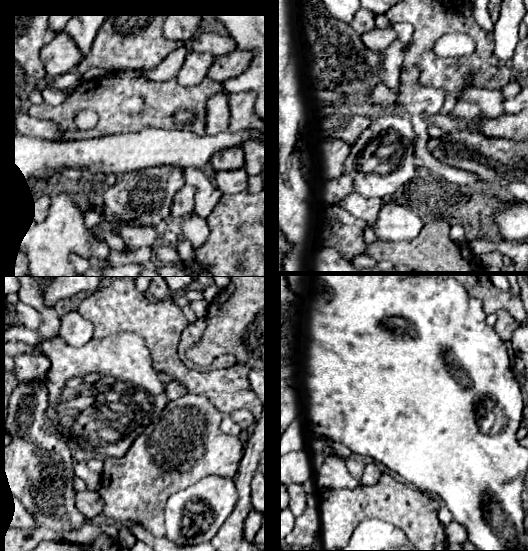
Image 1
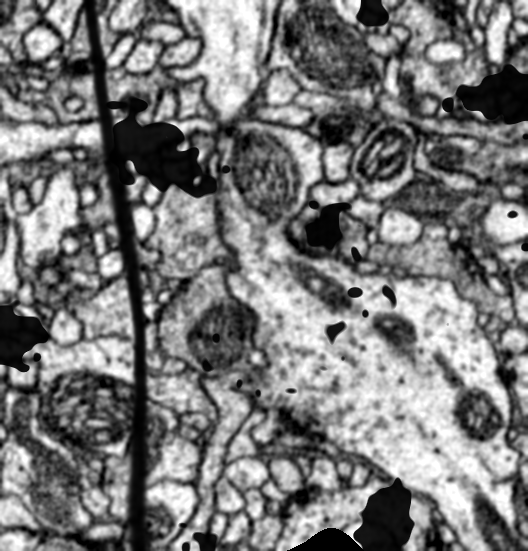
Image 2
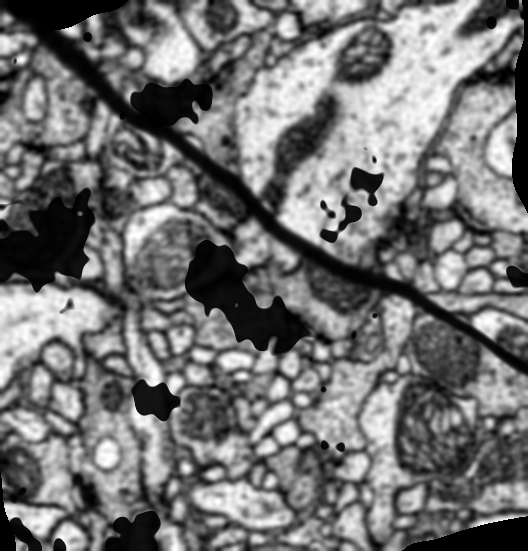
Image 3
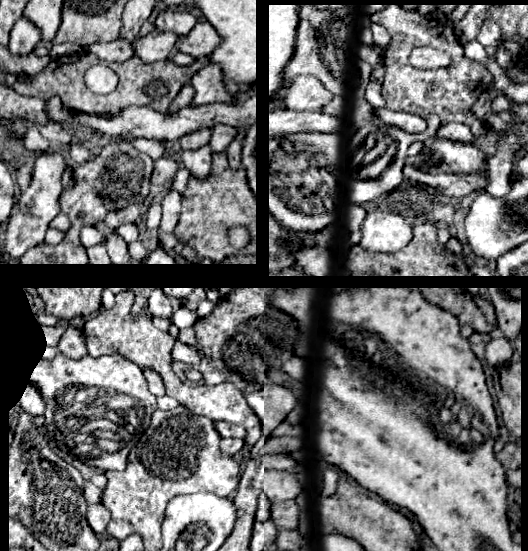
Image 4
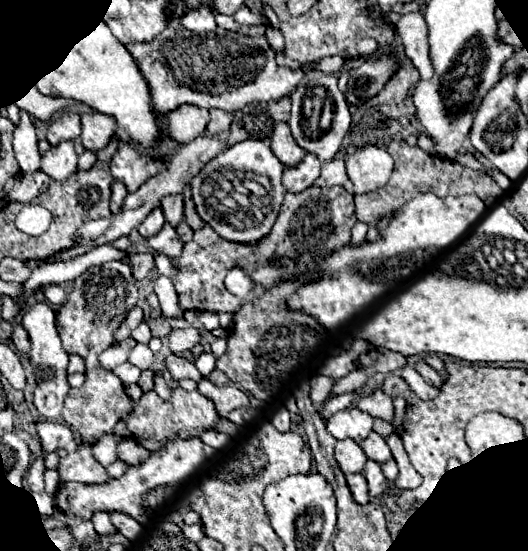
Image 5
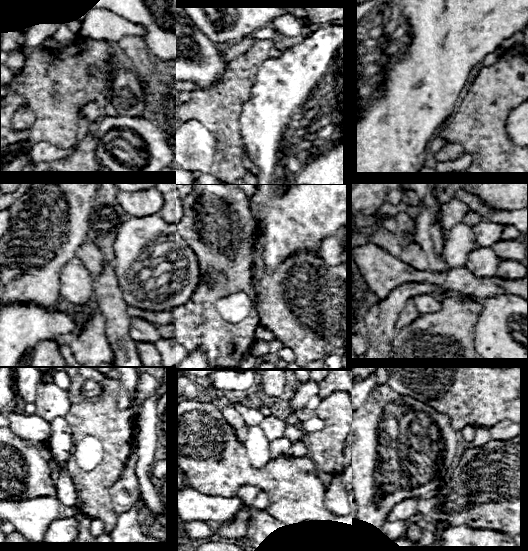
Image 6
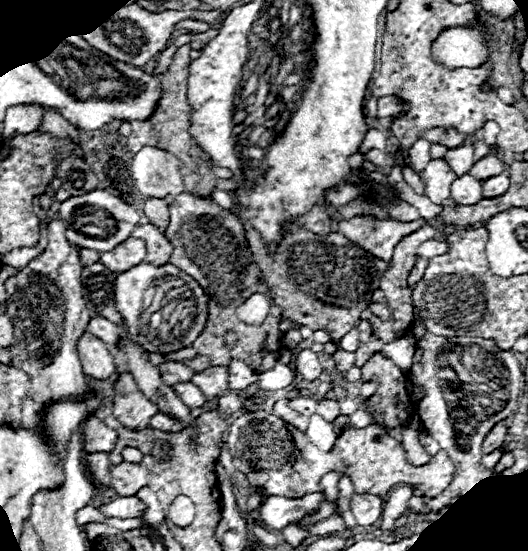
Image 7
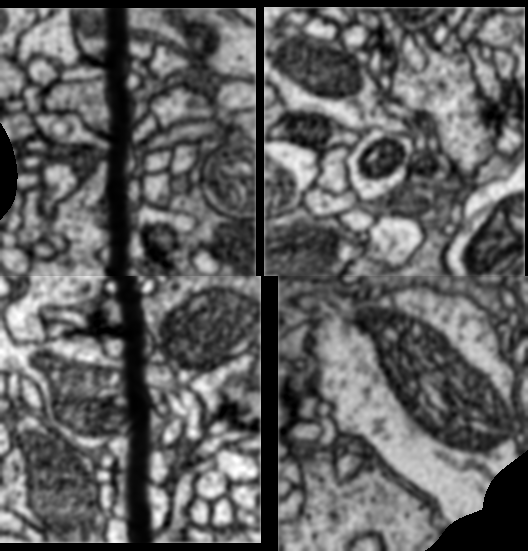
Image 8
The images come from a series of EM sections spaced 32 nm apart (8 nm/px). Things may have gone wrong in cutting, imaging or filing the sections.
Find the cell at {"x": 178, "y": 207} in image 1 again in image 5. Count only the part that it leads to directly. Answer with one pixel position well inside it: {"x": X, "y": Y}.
{"x": 143, "y": 263}

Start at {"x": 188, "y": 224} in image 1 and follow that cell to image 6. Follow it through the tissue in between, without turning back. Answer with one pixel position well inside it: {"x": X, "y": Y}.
{"x": 222, "y": 378}

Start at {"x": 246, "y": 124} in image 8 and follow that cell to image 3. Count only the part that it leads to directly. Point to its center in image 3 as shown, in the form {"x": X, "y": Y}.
{"x": 94, "y": 236}

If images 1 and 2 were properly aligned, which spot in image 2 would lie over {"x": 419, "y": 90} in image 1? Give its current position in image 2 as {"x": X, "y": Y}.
{"x": 417, "y": 94}

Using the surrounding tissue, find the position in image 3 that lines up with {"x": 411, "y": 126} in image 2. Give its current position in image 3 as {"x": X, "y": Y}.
{"x": 109, "y": 122}

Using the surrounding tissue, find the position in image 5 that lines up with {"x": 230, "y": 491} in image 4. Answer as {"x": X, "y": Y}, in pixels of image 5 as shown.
{"x": 309, "y": 461}

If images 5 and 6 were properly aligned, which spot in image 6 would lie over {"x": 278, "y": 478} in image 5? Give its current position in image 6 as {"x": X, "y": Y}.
{"x": 474, "y": 334}

